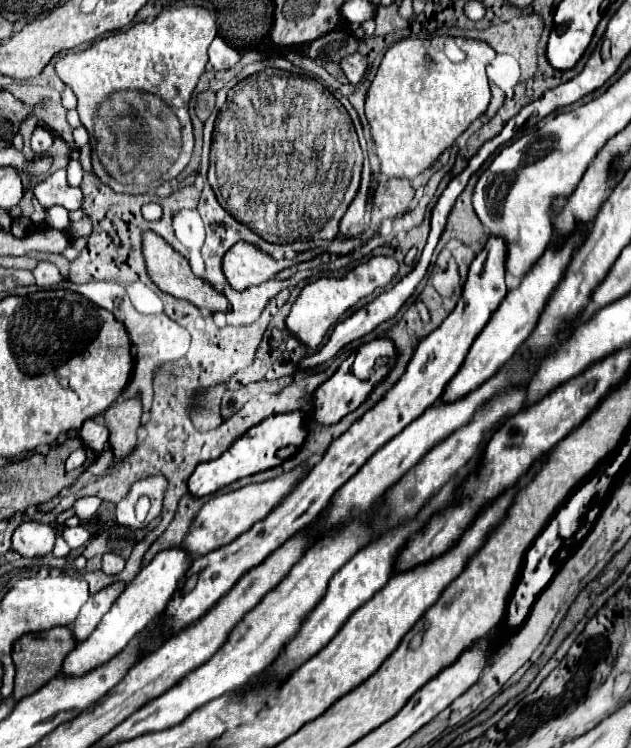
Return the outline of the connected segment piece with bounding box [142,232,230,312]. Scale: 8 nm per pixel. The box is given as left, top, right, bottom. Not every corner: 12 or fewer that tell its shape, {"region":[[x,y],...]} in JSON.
{"region":[[144,232],[148,278],[166,294],[228,312],[230,302],[198,278],[160,234]]}

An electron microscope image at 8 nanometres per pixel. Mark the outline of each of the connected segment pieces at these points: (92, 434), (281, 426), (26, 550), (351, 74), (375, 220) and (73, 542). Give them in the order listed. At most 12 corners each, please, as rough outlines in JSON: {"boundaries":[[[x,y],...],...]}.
{"boundaries":[[[102,416],[80,428],[84,448],[96,454],[108,442]],[[304,412],[270,416],[188,480],[194,498],[296,454]],[[28,520],[12,536],[12,548],[26,558],[52,552],[56,530]],[[362,54],[340,60],[342,72],[352,84],[364,76],[368,62]],[[392,178],[372,196],[374,232],[410,210],[414,188]],[[64,528],[62,538],[72,550],[90,540],[86,528]]]}

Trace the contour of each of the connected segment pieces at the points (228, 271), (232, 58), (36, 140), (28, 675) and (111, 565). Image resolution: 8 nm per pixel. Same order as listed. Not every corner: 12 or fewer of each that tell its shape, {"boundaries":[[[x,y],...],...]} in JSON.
{"boundaries":[[[238,242],[224,254],[222,272],[234,290],[272,280],[298,264],[274,260]],[[220,36],[208,48],[210,64],[226,70],[240,60]],[[38,126],[32,134],[32,152],[46,154],[54,136]],[[56,626],[24,634],[12,648],[12,700],[60,670],[76,646],[72,630]],[[114,552],[104,554],[102,570],[110,576],[124,570],[124,560]]]}

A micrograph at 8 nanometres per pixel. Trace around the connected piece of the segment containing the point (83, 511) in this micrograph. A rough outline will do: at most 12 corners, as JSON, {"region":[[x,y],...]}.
{"region":[[84,496],[74,504],[76,516],[88,520],[102,504],[96,496]]}

